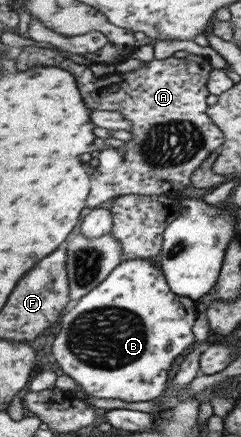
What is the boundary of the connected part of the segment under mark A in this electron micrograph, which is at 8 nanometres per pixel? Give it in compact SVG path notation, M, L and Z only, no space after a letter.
M28 44L24 47L16 58L18 70L26 70L32 66L57 66L70 72L76 84L78 91L82 96L84 105L91 111L116 111L123 114L132 122L131 130L134 135L132 141L128 141L120 150L124 155L124 161L120 167L110 173L100 173L93 171L91 173L90 194L87 196L86 211L108 206L117 196L124 195L164 195L171 194L178 196L188 186L191 186L191 174L201 166L204 159L207 159L214 151L217 151L224 142L222 131L214 124L214 121L208 116L208 103L206 99L209 95L207 82L213 69L210 61L201 55L189 54L184 58L168 57L162 60L152 59L144 67L128 73L118 73L96 77L90 67L84 64L76 63L76 60L68 59L68 56L60 55L56 49L36 47L36 44Z

